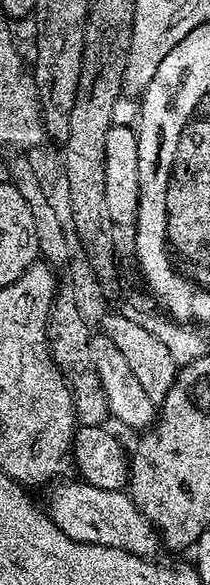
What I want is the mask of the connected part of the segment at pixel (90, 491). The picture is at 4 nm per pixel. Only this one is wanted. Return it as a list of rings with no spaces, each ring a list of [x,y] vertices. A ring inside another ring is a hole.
[[[77,478],[58,481],[49,488],[50,496],[44,502],[50,520],[68,537],[81,543],[99,543],[105,547],[122,547],[133,555],[153,556],[160,547],[154,524],[143,515],[125,490],[109,491],[98,489],[96,485],[79,481]],[[66,482],[67,483],[62,483]],[[54,487],[54,488],[53,488]]]

